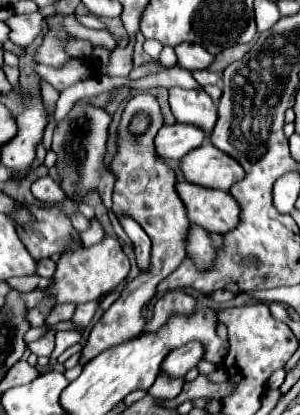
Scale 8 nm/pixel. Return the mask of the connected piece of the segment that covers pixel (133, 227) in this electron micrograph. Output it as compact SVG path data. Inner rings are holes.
M126 214L118 216L118 220L120 220L120 226L124 228L124 232L128 234L128 238L134 244L134 254L136 254L136 262L138 262L140 270L146 270L148 268L148 256L150 256L150 238L148 238L148 234L142 230L142 226L134 218L130 218Z

